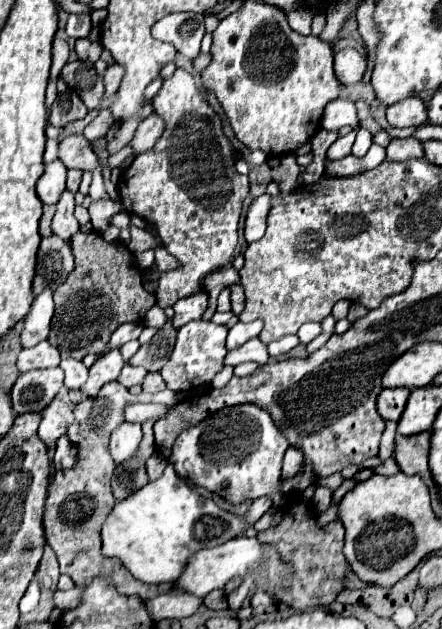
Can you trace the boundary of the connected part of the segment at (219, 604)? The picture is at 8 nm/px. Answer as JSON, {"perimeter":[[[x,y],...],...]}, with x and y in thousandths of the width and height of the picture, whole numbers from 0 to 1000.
{"perimeter":[[[480,940],[462,949],[462,962],[471,968],[484,968],[484,971],[511,971],[516,962],[511,962],[511,949],[507,949],[507,940]]]}

